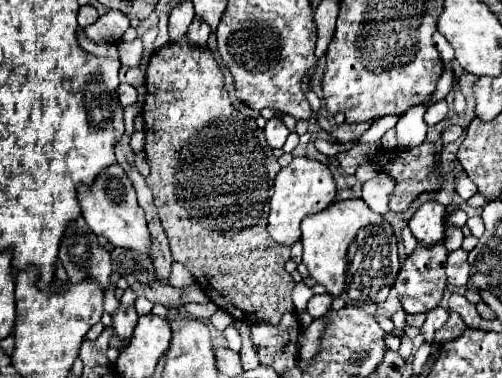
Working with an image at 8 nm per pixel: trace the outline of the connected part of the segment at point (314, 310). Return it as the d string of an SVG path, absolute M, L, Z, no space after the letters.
M323 293L323 295L315 295L315 297L307 303L307 313L309 313L313 319L325 317L327 311L331 309L331 301L333 301L333 297L329 297L327 293Z

